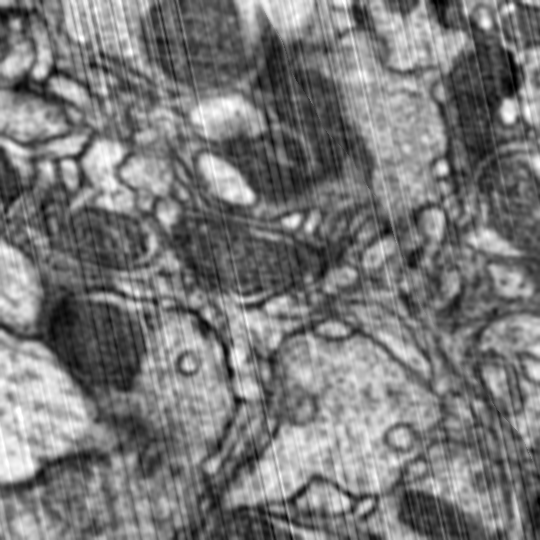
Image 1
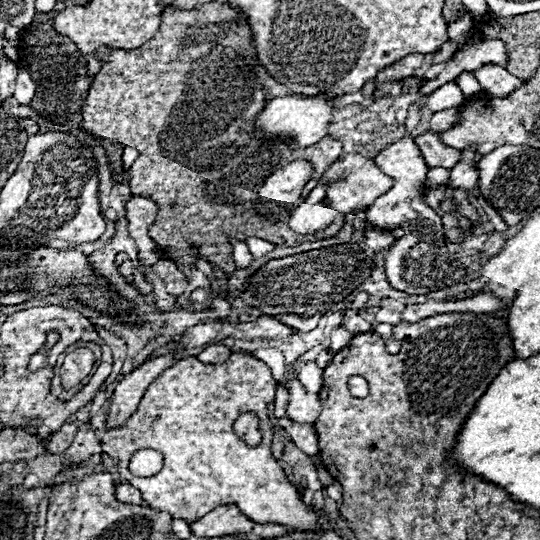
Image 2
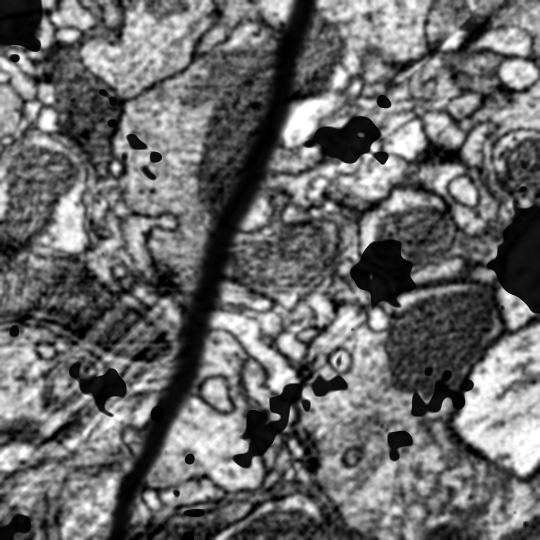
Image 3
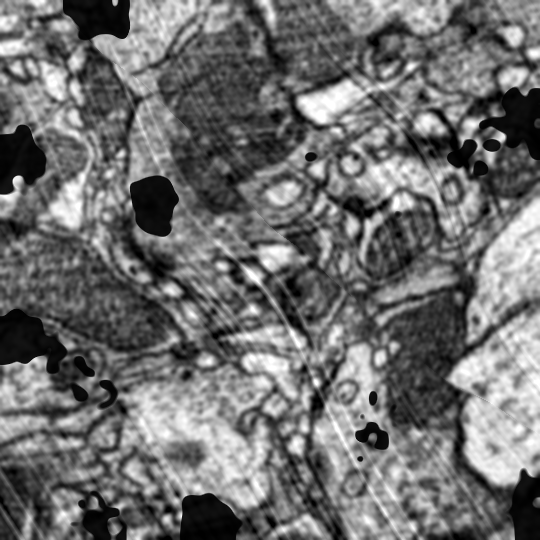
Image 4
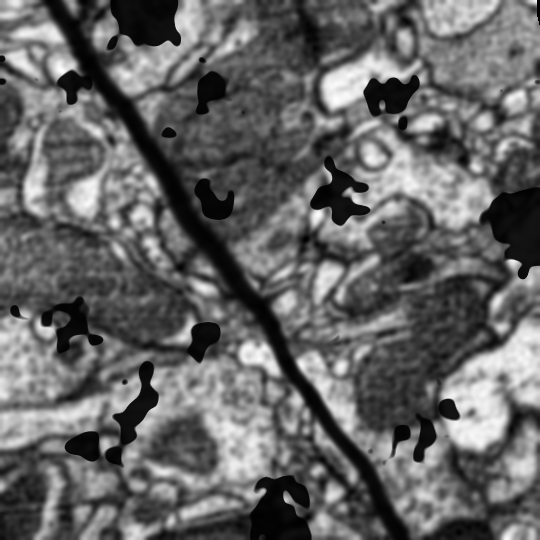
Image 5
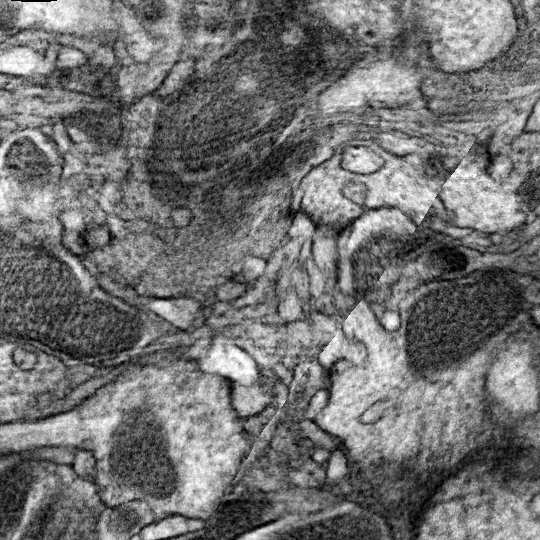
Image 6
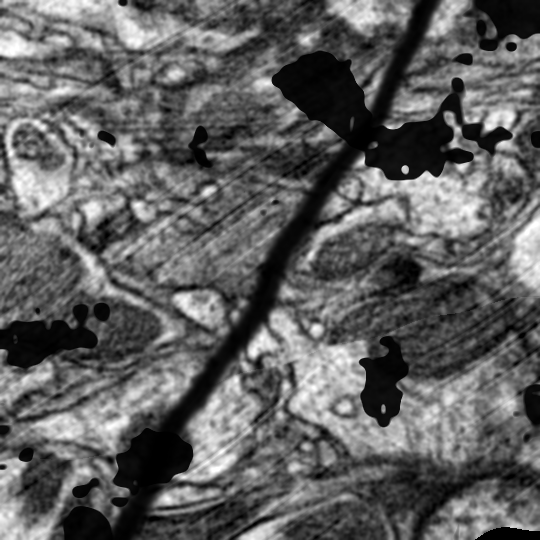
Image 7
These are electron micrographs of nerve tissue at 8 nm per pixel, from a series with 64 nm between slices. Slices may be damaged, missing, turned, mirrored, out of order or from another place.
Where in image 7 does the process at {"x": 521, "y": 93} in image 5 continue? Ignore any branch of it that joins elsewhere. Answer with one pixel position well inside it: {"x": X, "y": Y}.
{"x": 501, "y": 120}

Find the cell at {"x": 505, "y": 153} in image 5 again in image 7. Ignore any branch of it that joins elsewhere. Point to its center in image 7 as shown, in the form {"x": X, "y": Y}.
{"x": 515, "y": 183}

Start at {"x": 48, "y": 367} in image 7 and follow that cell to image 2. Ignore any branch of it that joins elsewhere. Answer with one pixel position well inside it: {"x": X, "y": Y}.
{"x": 21, "y": 400}

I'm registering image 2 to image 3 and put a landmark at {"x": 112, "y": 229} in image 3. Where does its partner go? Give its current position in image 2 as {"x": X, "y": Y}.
{"x": 126, "y": 215}

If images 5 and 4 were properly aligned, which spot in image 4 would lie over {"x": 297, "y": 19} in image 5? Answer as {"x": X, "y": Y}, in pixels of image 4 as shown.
{"x": 276, "y": 42}

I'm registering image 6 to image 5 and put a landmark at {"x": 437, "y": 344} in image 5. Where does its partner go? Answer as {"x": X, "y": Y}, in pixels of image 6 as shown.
{"x": 484, "y": 325}

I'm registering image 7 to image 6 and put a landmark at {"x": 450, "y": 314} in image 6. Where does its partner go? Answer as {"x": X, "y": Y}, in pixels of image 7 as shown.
{"x": 429, "y": 327}

